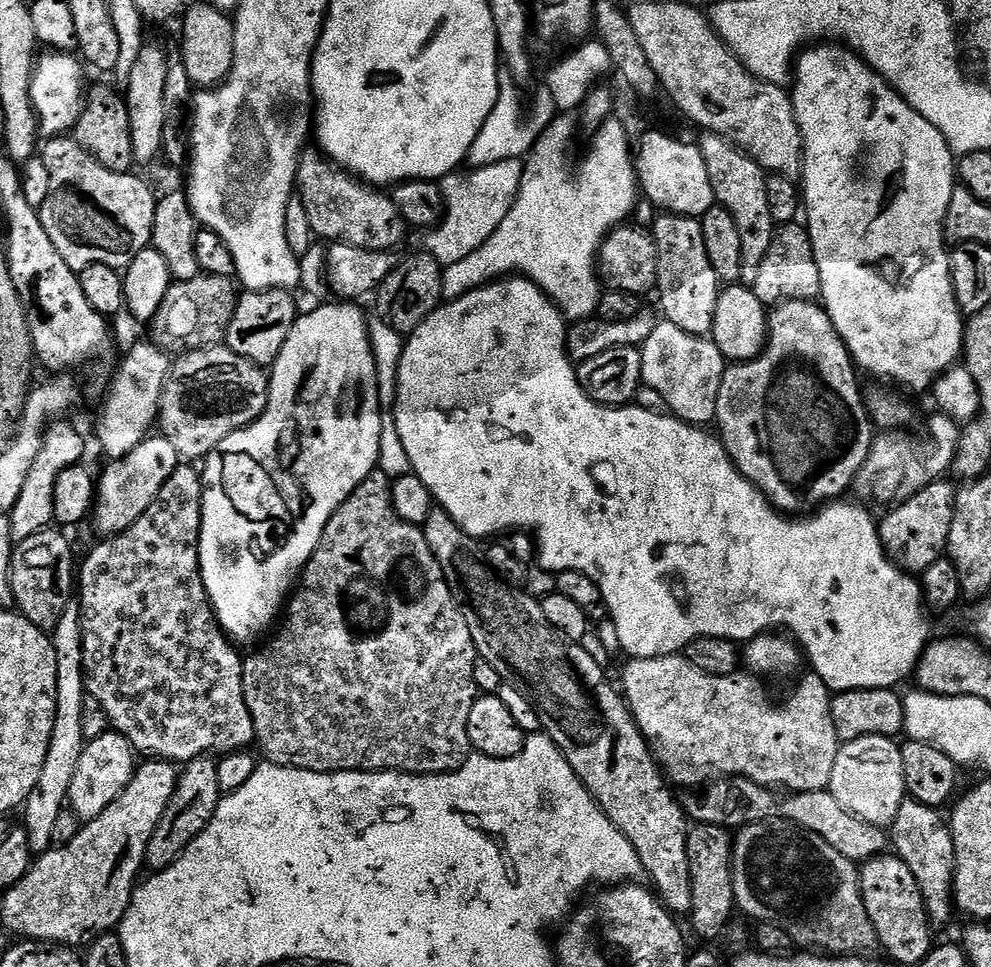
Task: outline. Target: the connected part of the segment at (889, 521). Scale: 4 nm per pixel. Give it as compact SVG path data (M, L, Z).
M941 478L932 481L924 488L919 488L908 500L897 503L879 521L880 541L888 551L888 556L899 568L912 574L923 573L930 562L938 562L938 558L945 555L950 526L954 522L956 509L957 485L947 484L947 479Z

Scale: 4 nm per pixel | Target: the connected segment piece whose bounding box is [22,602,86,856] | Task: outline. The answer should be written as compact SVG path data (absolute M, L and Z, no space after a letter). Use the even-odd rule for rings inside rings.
M72 602L65 607L58 626L51 633L52 645L58 654L58 694L56 695L56 717L54 718L54 734L50 738L50 750L46 754L46 762L42 765L42 774L38 774L38 786L30 792L30 798L22 806L25 832L30 838L33 855L43 855L53 845L52 831L59 816L65 811L70 782L74 782L74 770L78 770L78 758L82 758L82 750L86 743L82 732L82 702L86 693L84 686L84 647L82 646L82 626L80 625L80 605Z

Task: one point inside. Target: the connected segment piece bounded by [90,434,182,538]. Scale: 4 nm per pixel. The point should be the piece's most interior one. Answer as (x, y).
(128, 488)

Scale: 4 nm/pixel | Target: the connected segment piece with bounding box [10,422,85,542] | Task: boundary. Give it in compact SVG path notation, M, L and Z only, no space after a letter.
M56 422L49 427L42 450L38 458L34 458L34 466L30 466L30 474L26 474L26 486L22 486L22 494L18 494L16 505L10 510L13 541L19 542L30 538L30 534L38 534L49 527L54 520L54 484L58 482L58 474L71 464L81 463L84 457L84 436L72 424Z

